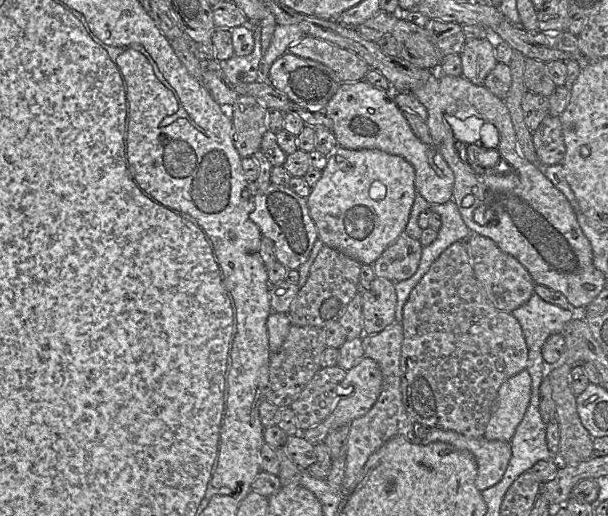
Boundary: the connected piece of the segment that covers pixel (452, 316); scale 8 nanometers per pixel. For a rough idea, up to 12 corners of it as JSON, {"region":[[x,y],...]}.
{"region":[[466,241],[403,306],[410,417],[483,437],[526,369],[518,320]]}

